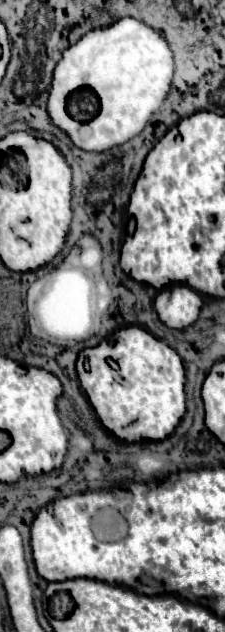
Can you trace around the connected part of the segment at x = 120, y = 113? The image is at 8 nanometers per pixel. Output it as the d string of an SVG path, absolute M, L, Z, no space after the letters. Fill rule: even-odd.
M125 17L115 21L105 29L89 31L79 43L65 49L63 59L57 63L51 91L49 91L49 119L55 127L59 127L67 137L83 151L107 151L115 145L123 145L131 137L139 135L151 115L161 107L167 97L169 85L173 77L173 55L165 39L155 33L145 23ZM71 113L81 113L81 121L75 119Z

